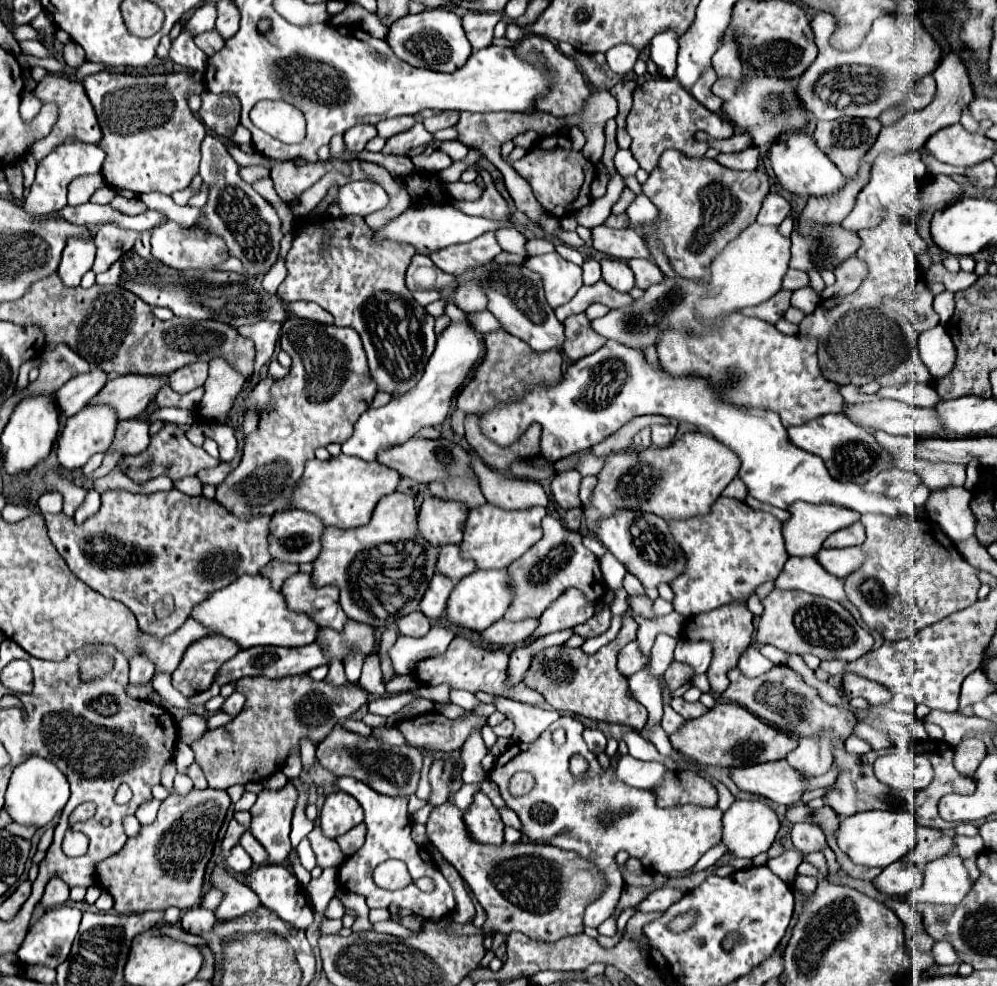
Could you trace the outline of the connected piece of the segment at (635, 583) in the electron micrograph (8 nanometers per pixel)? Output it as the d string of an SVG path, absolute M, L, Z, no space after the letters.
M628 573L626 579L624 579L624 589L626 589L628 595L644 595L644 587L642 587L642 583L640 583L636 577L632 577L630 573Z

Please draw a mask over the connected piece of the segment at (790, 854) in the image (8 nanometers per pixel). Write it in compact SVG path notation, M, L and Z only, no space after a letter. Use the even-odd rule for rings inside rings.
M790 849L790 851L782 853L780 857L770 859L766 865L770 867L770 871L774 875L778 875L782 881L786 881L788 885L792 885L794 877L796 877L796 867L800 863L802 863L802 853L796 851L796 849Z

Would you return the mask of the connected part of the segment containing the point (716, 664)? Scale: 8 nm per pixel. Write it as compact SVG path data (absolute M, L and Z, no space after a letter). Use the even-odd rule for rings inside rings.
M732 603L732 605L724 605L720 609L708 611L708 613L700 613L694 615L690 619L684 621L684 629L682 629L682 637L688 641L708 641L712 645L712 663L710 663L710 671L706 673L712 693L722 693L728 687L728 669L736 667L738 657L742 655L742 651L752 643L752 633L754 633L754 625L752 625L752 613L748 611L748 607L744 603Z

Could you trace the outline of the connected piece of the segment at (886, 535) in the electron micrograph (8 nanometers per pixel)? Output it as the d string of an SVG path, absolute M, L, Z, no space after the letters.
M864 515L860 519L866 527L866 541L862 543L862 551L866 553L866 561L844 579L844 591L850 603L860 611L862 621L884 635L888 641L900 641L912 637L918 629L942 621L944 617L962 611L976 603L976 593L980 589L978 569L966 563L966 559L958 553L954 543L944 535L944 531L930 519L914 519L914 517L884 517L884 515Z

